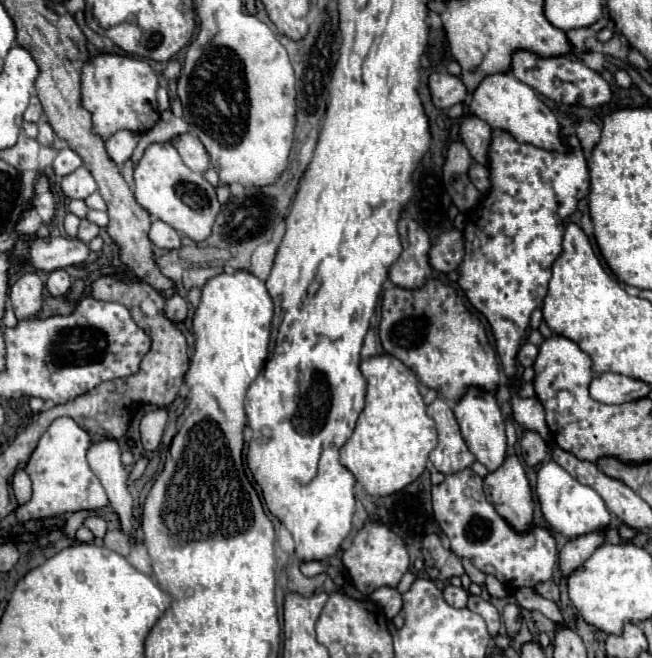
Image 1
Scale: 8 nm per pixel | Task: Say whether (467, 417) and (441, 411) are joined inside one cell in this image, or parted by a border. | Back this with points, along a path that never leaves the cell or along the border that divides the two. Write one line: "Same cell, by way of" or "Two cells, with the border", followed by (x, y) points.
Two cells, with the border (453, 405), (453, 411), (459, 424), (460, 432), (464, 437), (464, 442), (466, 442), (468, 450), (474, 454), (477, 461)

